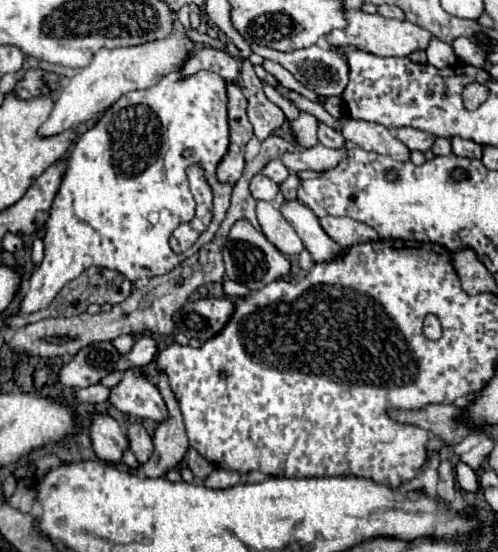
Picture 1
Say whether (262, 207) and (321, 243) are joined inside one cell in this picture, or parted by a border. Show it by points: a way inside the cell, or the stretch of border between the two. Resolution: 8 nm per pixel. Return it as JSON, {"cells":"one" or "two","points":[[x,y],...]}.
{"cells":"two","points":[[280,204],[281,212],[291,223],[298,237],[303,241],[304,248]]}

